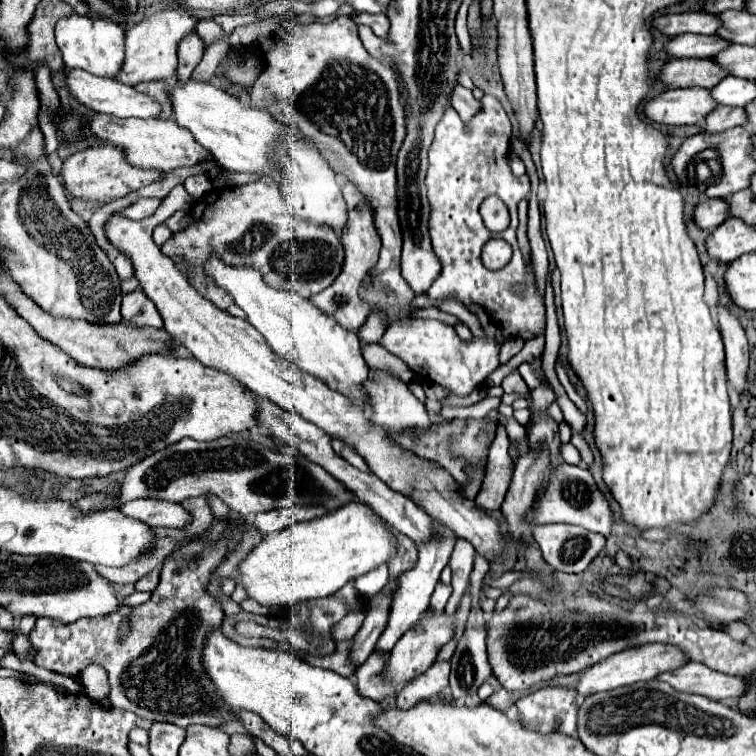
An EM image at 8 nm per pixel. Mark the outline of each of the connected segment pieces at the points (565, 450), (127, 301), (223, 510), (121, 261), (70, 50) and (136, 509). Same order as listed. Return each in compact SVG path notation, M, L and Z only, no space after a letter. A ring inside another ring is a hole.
M562 443L560 445L560 455L566 463L572 463L572 465L582 465L582 459L580 459L580 453L578 449L572 445L572 443Z
M140 289L124 295L124 299L122 299L122 319L136 325L136 327L154 327L154 329L164 327L160 313L156 311L156 305Z
M208 495L208 501L210 501L210 507L212 507L212 511L214 511L214 517L216 517L216 519L220 519L220 515L230 515L230 509L226 507L226 503L224 503L222 499Z
M120 253L120 257L116 257L116 271L120 275L120 279L128 279L134 275L134 269L132 269L132 261Z
M82 15L64 17L56 25L56 43L70 69L84 69L92 75L114 79L124 63L124 29L110 21L92 21Z
M136 499L118 507L124 515L144 521L150 527L174 527L184 529L192 523L192 515L176 503L156 501L156 499Z

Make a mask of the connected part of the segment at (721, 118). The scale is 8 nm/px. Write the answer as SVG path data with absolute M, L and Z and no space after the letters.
M716 107L716 111L708 113L708 119L704 119L704 131L706 133L720 133L732 127L738 127L746 123L746 113L740 107Z

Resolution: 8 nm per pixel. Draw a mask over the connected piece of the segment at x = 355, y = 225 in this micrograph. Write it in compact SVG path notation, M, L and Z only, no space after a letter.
M346 183L344 185L344 199L348 203L348 229L342 233L342 243L344 243L344 267L340 271L340 275L336 277L336 281L332 283L332 287L326 287L324 291L320 291L320 295L310 297L312 305L320 307L320 311L324 311L326 315L332 315L340 327L344 327L346 331L354 331L360 325L364 325L364 321L368 319L368 303L360 299L360 289L364 287L364 281L368 279L368 273L372 269L372 263L376 263L378 259L378 251L380 251L380 237L376 233L374 227L374 215L372 209L368 207L366 199L360 195L360 191L352 185Z

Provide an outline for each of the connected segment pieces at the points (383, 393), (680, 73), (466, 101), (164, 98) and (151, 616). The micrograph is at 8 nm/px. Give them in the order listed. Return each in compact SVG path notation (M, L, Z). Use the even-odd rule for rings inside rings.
M372 369L368 383L366 383L366 391L370 397L370 421L374 421L376 425L382 425L386 431L400 431L400 429L410 429L410 427L420 427L420 429L428 429L430 427L430 419L428 419L428 411L424 407L422 401L418 401L412 391L408 389L408 383L400 381L396 375L388 373L388 371L380 371L380 369Z
M668 59L658 75L658 81L668 87L704 87L710 89L728 73L712 59Z
M456 85L454 89L452 89L452 107L458 111L458 115L462 117L462 121L470 121L472 119L472 115L478 111L478 107L480 107L480 101L476 101L474 99L474 95L472 95L472 91L470 89L466 89L466 87L462 87L462 85Z
M162 79L160 81L144 81L144 83L138 83L136 89L142 91L142 93L148 93L154 99L158 99L158 103L162 105L162 119L172 117L172 111L168 111L170 103L168 103L168 85L166 85L166 81L162 81Z
M214 521L210 531L186 543L182 549L178 549L164 561L160 583L154 589L152 599L144 605L122 607L116 613L92 619L78 619L76 623L56 623L54 619L38 619L34 631L28 635L32 647L36 649L34 663L52 673L68 677L78 677L92 663L102 665L110 675L110 703L150 721L166 721L178 727L188 727L192 723L222 727L226 721L234 721L236 709L228 707L224 699L216 695L216 687L212 687L212 681L206 677L206 671L200 663L200 651L204 647L206 633L216 631L224 617L222 605L208 595L206 583L210 579L210 573L222 563L226 551L236 545L236 539L238 529L232 521ZM124 621L128 621L130 631L122 637L120 627Z

